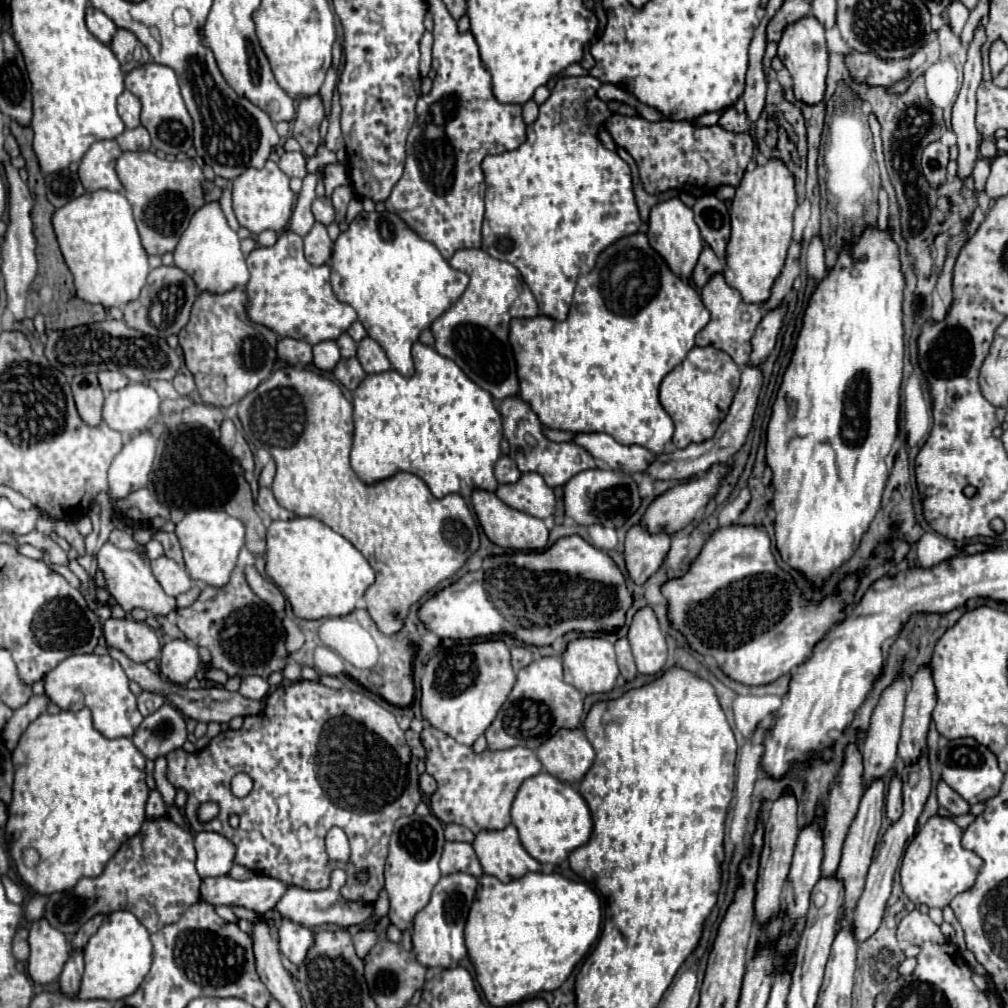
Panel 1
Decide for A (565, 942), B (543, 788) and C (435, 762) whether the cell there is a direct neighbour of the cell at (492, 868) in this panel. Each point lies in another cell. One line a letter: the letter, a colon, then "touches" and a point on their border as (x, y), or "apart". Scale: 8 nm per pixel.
A: touches (510, 880)
B: touches (523, 846)
C: touches (494, 830)

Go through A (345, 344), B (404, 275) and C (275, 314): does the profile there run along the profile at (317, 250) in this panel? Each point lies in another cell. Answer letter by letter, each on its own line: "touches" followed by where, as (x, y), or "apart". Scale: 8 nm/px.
A: apart
B: touches (331, 253)
C: touches (306, 258)

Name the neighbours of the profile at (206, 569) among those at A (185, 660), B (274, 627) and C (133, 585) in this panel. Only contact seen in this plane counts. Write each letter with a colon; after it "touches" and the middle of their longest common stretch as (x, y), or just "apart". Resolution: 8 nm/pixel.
A: apart
B: touches (225, 584)
C: apart

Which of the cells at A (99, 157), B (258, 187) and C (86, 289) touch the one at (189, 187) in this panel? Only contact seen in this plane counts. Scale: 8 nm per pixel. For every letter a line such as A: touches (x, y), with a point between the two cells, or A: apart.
A: touches (116, 172)
B: apart
C: touches (135, 222)

